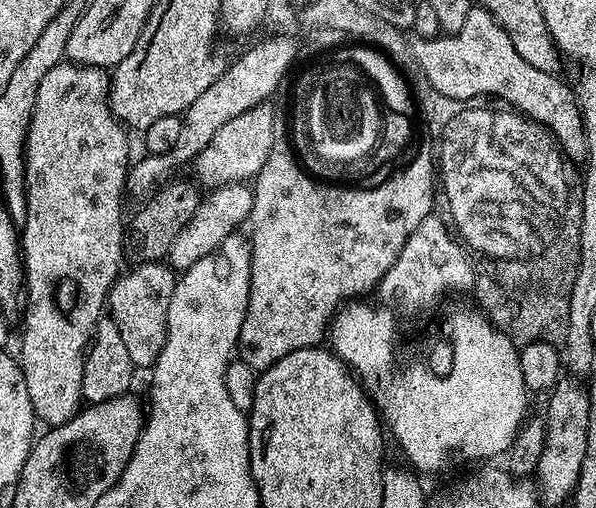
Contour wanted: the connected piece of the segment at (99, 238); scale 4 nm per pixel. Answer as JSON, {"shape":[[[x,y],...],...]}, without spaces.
{"shape":[[[63,60],[59,62],[44,80],[40,80],[40,88],[36,92],[36,104],[32,112],[32,120],[26,133],[26,223],[20,226],[20,245],[22,247],[22,273],[24,275],[24,313],[22,318],[22,358],[20,365],[22,375],[28,384],[28,396],[32,400],[34,417],[39,423],[46,422],[47,427],[59,426],[83,409],[82,381],[84,380],[84,364],[86,351],[91,345],[99,318],[103,317],[108,306],[108,295],[120,273],[118,265],[124,255],[124,218],[122,222],[122,198],[126,189],[126,175],[132,165],[130,158],[130,142],[126,139],[127,129],[110,113],[108,91],[110,79],[105,69],[97,66],[78,66],[75,62]]]}

